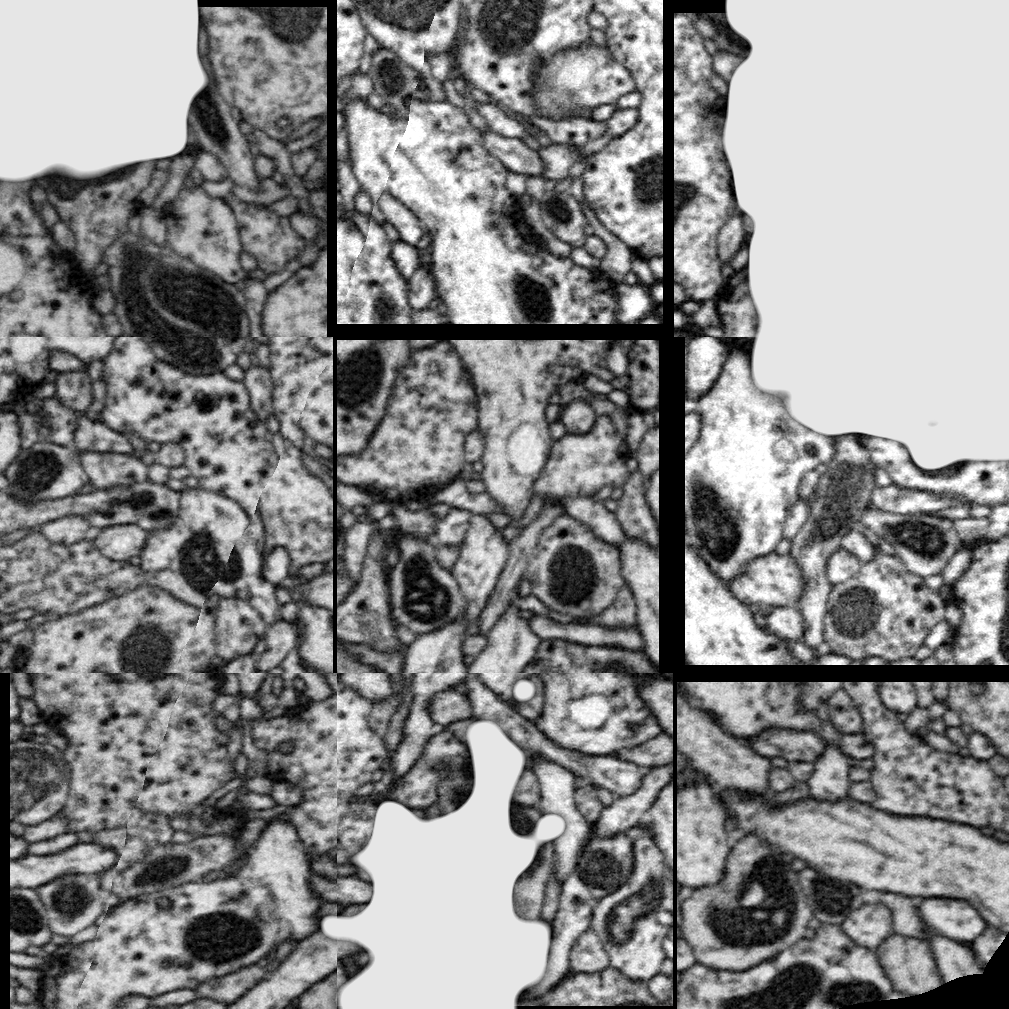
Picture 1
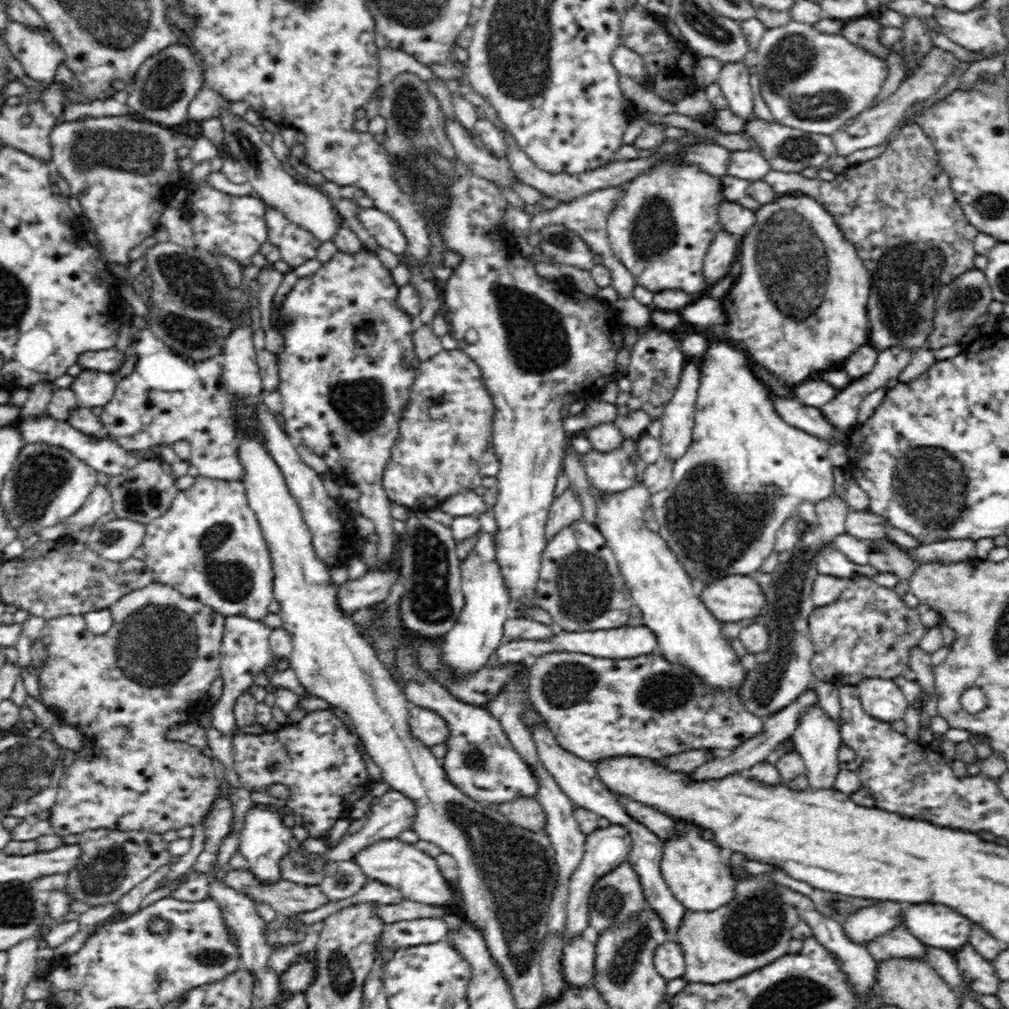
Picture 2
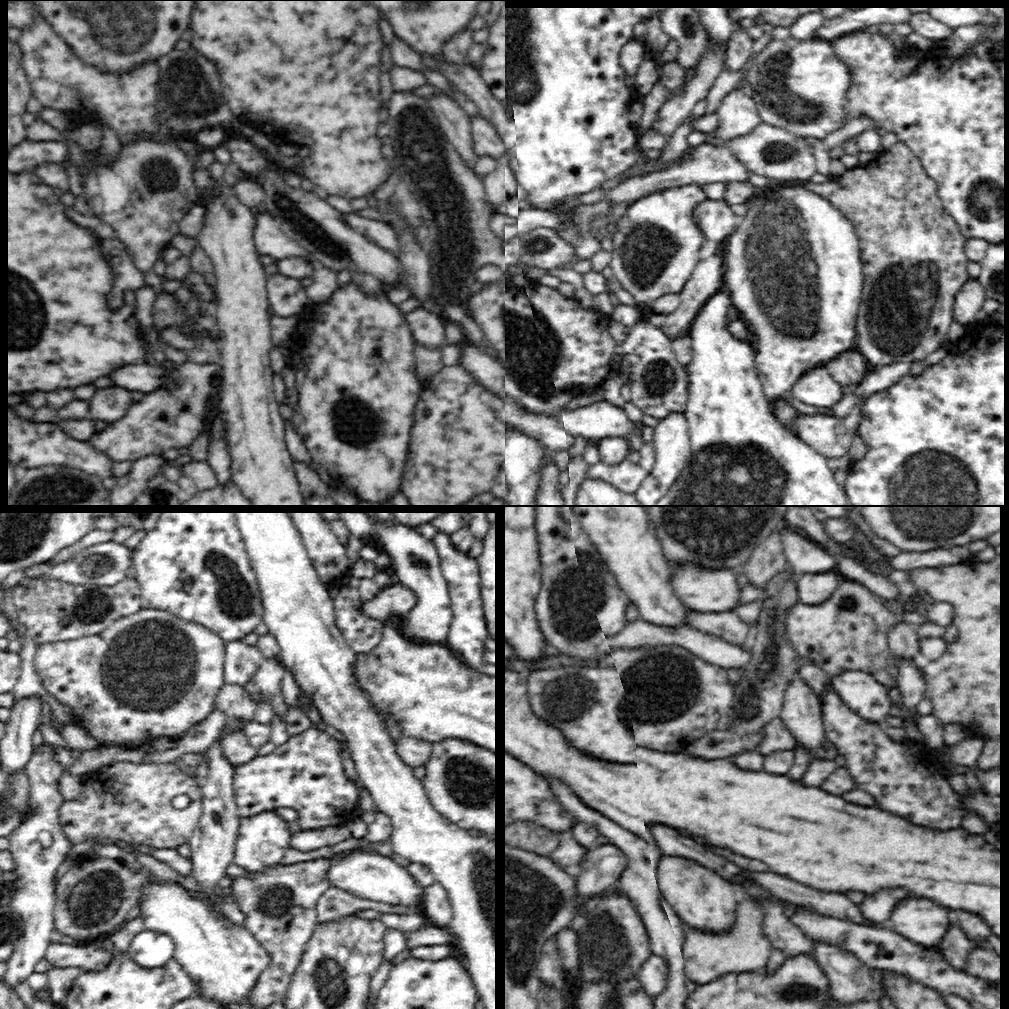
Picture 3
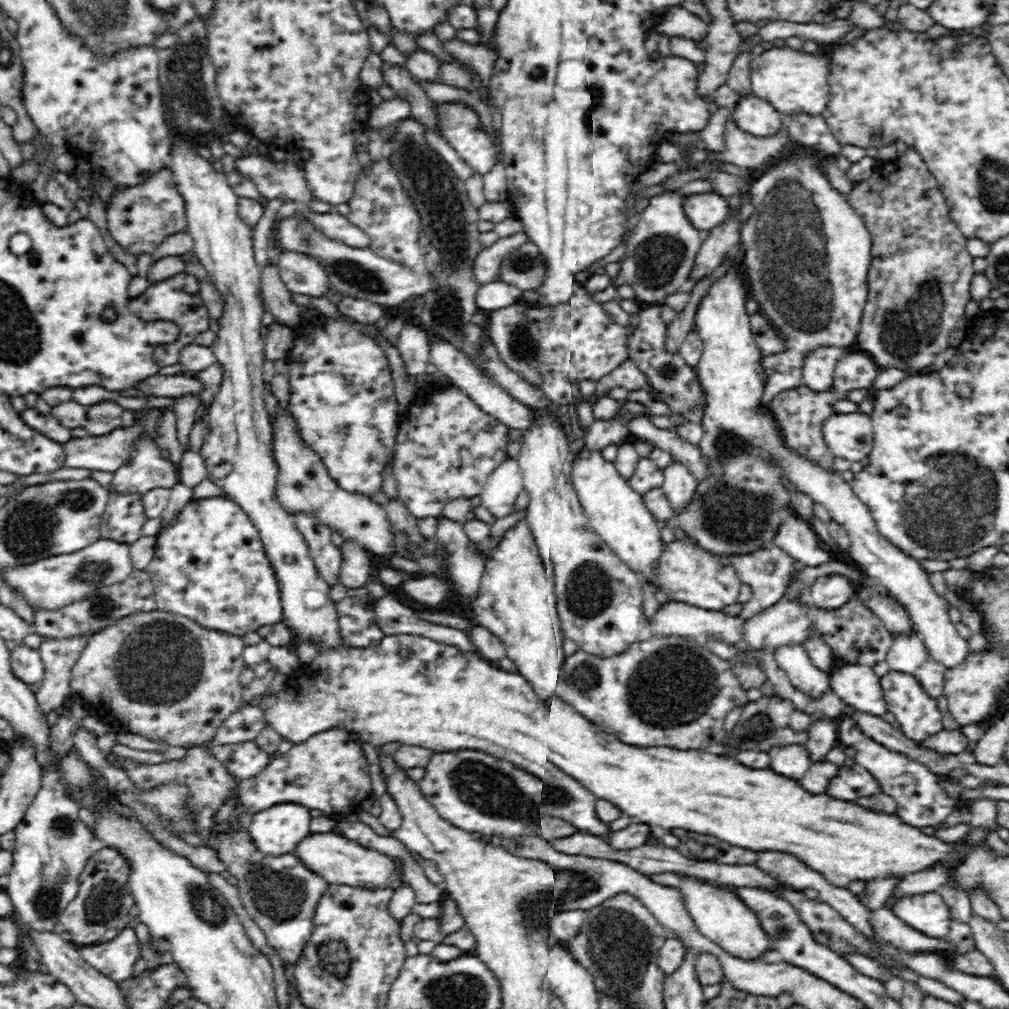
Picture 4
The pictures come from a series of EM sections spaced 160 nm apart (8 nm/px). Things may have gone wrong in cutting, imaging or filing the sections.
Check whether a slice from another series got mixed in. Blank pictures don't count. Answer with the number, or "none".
none

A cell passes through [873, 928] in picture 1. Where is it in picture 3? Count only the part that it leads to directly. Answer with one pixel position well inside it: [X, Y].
[878, 907]

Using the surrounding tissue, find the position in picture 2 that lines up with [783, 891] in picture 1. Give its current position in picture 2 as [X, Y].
[775, 893]

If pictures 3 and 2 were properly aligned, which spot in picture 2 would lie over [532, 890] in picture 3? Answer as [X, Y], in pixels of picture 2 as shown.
[540, 879]

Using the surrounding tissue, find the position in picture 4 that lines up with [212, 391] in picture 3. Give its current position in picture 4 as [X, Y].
[202, 393]

